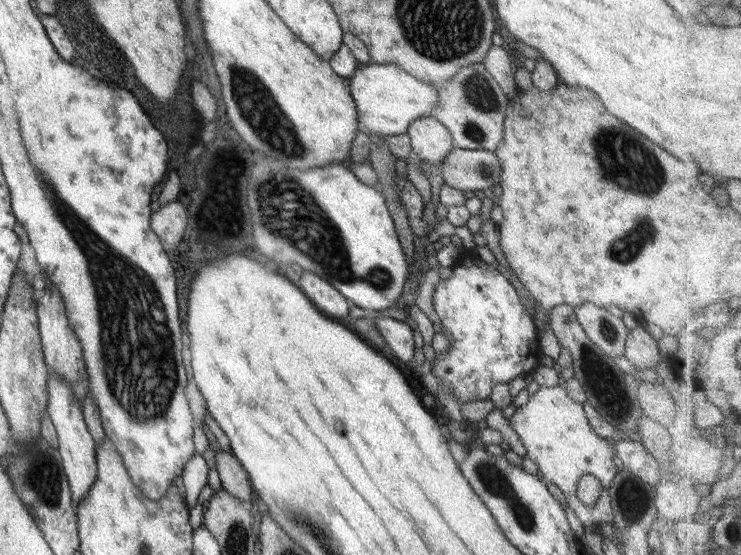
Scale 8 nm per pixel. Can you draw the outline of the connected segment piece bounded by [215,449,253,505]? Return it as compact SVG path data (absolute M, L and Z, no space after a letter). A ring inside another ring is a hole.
M218 449L215 452L217 471L221 480L221 488L230 495L246 502L252 502L252 485L248 473L232 451Z

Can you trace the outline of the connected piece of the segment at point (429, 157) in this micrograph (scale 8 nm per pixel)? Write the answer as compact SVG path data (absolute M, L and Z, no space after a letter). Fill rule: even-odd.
M420 117L407 130L413 157L440 166L455 146L450 131L434 117Z

